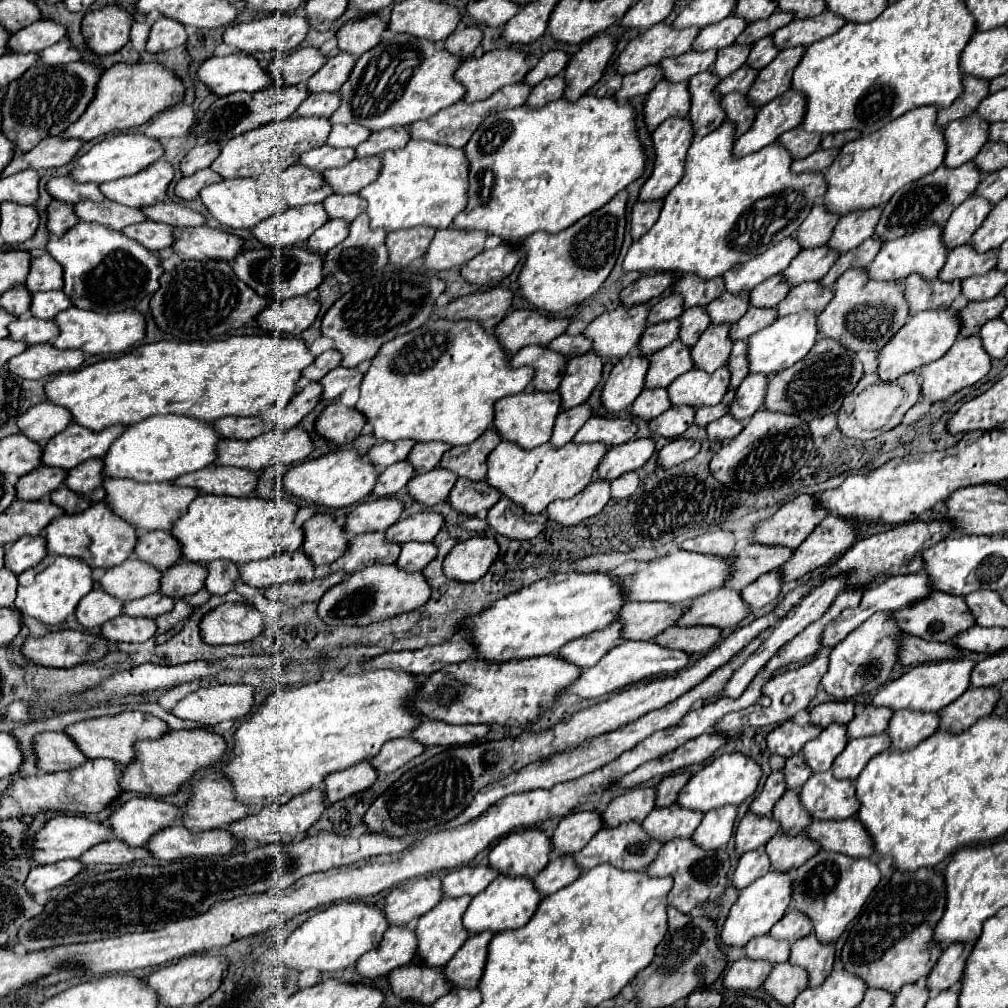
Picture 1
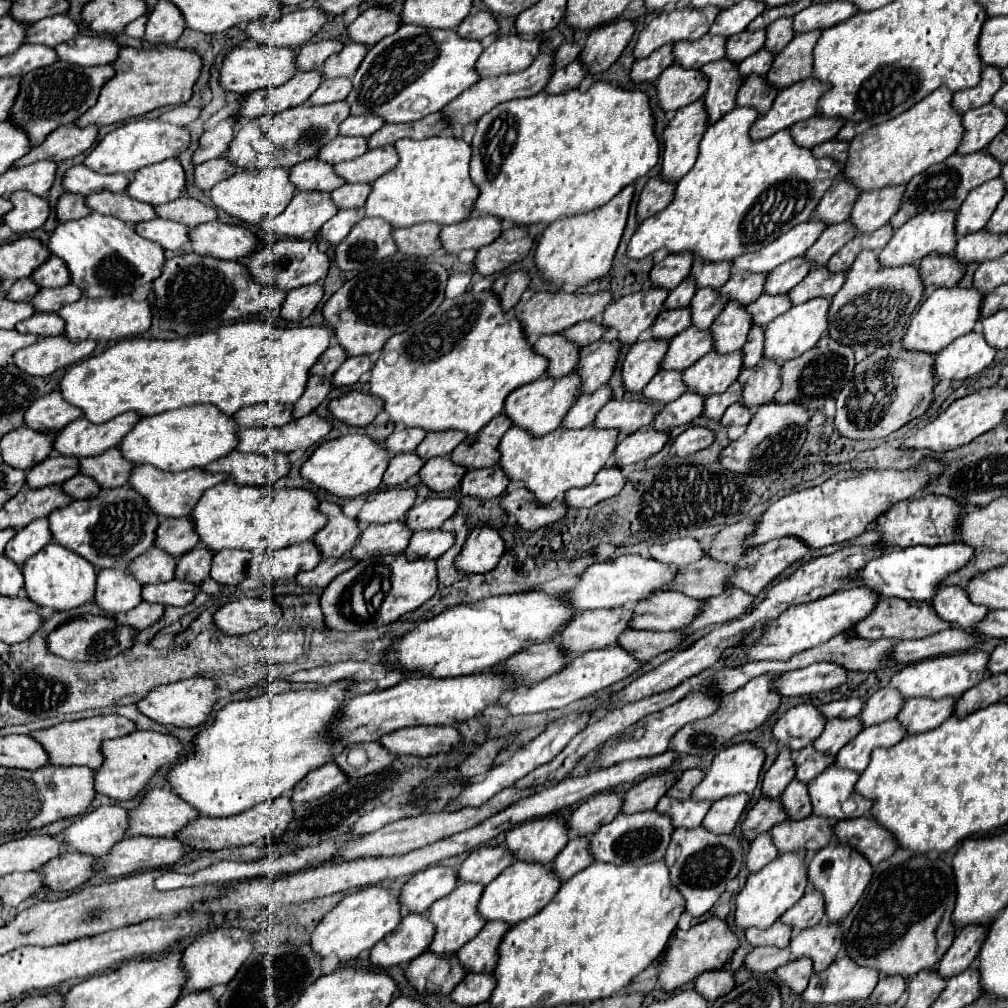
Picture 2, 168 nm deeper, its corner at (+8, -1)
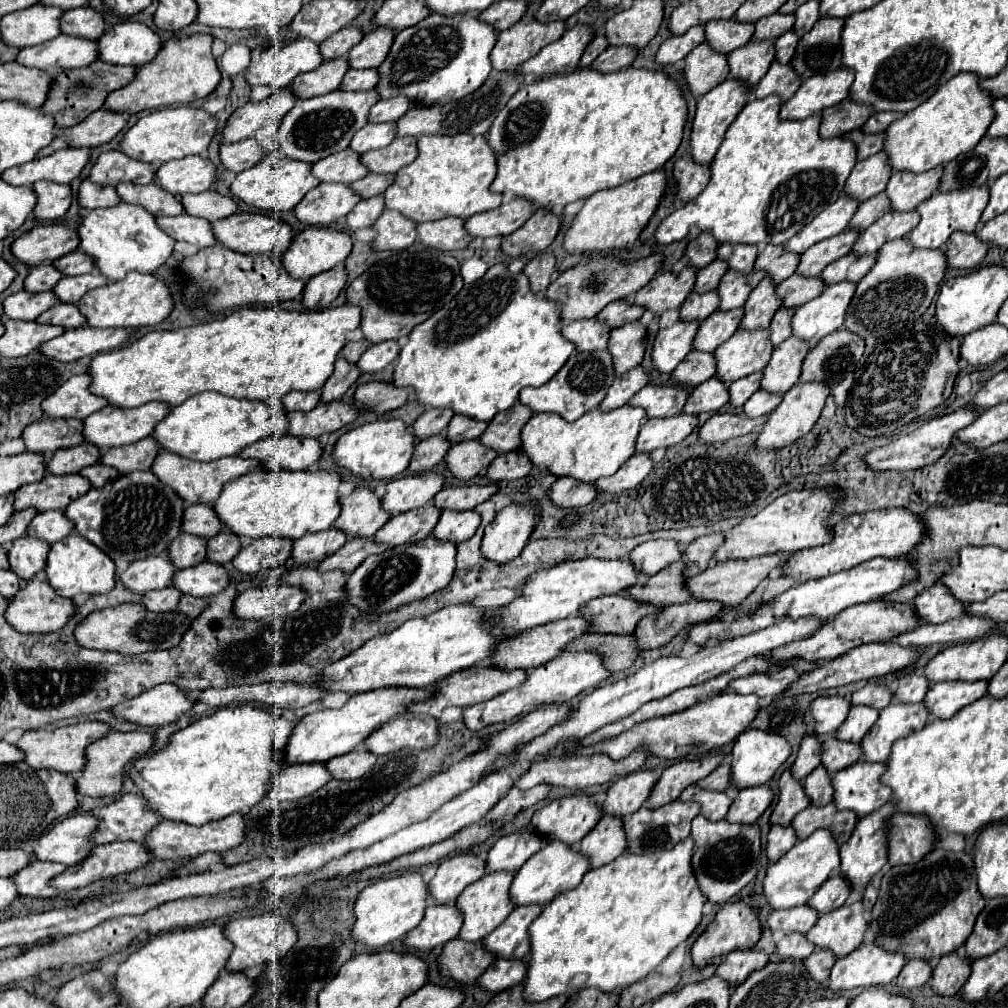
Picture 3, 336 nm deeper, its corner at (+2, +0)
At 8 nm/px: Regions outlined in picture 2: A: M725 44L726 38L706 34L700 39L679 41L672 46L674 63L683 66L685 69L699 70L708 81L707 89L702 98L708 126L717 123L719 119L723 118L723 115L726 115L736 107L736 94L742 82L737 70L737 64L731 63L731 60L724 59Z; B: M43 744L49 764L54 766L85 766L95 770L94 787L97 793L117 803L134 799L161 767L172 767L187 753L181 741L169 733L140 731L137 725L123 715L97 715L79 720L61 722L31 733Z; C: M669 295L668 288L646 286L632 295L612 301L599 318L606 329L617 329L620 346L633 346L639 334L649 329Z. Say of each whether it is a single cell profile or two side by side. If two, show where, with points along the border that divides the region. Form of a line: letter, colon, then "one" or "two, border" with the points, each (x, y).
A: two, border (723, 59), (718, 58), (707, 62), (697, 69)
B: two, border (138, 730), (105, 740), (100, 745), (103, 758), (102, 763), (95, 772)
C: one

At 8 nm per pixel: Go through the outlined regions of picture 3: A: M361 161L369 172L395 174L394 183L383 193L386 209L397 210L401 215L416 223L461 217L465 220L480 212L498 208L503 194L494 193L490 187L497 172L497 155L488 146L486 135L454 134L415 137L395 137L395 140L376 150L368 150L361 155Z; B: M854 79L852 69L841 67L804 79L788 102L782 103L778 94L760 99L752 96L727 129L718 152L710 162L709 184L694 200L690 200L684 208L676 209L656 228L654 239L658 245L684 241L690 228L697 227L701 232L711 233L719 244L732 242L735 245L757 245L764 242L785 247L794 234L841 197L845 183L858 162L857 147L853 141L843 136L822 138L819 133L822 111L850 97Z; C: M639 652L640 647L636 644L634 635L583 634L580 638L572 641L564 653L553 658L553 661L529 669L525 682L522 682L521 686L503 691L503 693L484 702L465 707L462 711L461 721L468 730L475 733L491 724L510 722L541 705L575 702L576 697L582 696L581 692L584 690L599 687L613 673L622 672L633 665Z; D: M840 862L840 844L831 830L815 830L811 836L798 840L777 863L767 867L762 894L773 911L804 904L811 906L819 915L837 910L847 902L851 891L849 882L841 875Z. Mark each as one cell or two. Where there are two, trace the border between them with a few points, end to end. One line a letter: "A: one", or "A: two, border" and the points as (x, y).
A: two, border (418, 139), (417, 155), (414, 160), (394, 173)
B: two, border (782, 103), (779, 115), (786, 119), (802, 119), (816, 111), (821, 112)
C: two, border (567, 650), (597, 653), (604, 667), (612, 673)
D: two, border (839, 871), (836, 870), (829, 875), (812, 894), (807, 901), (808, 903)

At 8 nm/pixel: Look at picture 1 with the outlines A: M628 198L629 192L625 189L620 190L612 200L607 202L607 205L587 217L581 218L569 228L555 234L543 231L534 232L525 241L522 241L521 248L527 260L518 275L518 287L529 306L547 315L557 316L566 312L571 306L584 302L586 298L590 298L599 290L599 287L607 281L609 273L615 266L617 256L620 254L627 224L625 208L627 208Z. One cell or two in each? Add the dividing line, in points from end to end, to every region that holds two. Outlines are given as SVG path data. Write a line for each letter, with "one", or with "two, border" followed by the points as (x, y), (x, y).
A: one

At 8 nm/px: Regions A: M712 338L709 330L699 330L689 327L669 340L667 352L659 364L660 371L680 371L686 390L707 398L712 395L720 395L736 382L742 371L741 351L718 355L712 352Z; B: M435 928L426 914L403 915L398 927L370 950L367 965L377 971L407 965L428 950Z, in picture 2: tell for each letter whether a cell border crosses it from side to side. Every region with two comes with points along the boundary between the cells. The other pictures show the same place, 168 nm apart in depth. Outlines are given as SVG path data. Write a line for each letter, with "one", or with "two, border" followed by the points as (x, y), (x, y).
A: two, border (711, 352), (707, 352), (681, 371)
B: one

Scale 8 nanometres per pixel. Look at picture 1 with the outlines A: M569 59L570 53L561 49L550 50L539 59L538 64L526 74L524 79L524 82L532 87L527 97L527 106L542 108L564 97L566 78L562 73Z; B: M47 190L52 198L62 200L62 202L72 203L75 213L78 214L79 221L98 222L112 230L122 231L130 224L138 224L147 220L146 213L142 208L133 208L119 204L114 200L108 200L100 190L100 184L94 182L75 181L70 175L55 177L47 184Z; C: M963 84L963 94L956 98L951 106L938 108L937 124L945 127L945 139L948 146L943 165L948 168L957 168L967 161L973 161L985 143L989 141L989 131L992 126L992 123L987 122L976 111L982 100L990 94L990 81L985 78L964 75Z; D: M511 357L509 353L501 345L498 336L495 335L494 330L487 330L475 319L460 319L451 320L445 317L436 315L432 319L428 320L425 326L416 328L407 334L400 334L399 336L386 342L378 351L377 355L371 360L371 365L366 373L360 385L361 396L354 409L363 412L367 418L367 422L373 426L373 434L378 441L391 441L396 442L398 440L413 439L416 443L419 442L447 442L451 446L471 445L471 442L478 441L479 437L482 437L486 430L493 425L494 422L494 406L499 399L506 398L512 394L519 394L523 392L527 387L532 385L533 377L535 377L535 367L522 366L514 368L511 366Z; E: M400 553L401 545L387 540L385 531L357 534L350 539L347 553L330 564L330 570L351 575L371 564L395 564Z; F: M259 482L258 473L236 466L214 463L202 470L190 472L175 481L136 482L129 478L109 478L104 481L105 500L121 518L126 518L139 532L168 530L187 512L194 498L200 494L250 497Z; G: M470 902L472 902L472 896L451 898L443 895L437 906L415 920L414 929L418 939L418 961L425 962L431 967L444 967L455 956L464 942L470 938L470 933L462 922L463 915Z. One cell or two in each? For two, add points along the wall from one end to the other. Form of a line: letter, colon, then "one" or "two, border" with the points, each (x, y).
A: two, border (561, 75), (557, 74), (546, 77), (532, 87)
B: two, border (104, 198), (100, 201), (82, 199), (74, 205)
C: two, border (976, 111), (954, 119), (946, 127)
D: one
E: one
F: two, border (173, 483), (195, 487), (200, 493)
G: one

